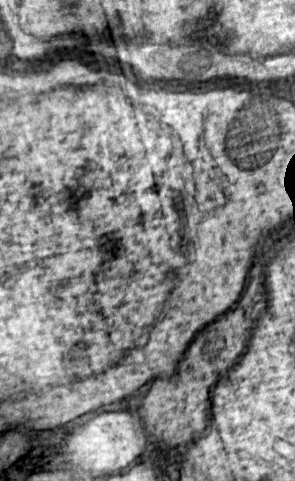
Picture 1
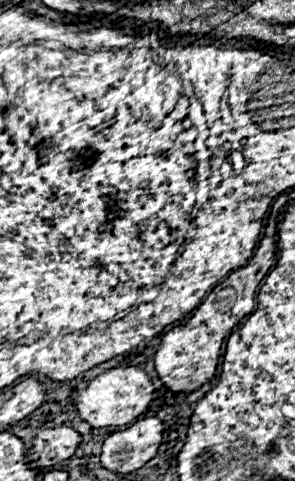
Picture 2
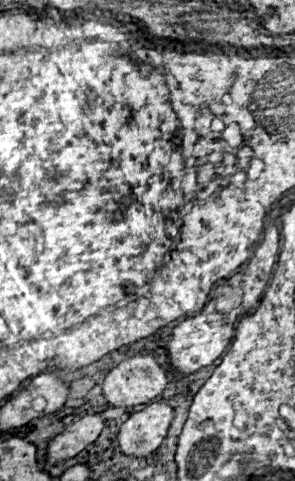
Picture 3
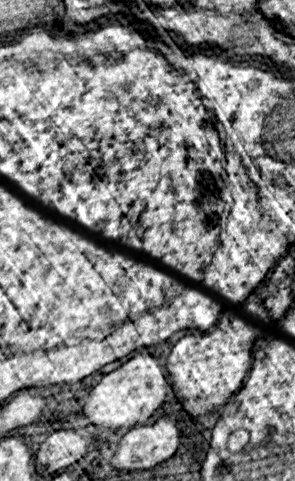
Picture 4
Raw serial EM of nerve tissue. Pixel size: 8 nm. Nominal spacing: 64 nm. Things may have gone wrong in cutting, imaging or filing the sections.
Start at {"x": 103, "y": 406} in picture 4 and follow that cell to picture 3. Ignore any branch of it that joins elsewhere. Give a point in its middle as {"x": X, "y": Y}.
{"x": 135, "y": 381}

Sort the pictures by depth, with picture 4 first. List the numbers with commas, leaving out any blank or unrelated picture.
4, 1, 2, 3

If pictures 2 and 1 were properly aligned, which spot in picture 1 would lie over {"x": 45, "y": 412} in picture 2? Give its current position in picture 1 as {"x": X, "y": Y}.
{"x": 39, "y": 455}

